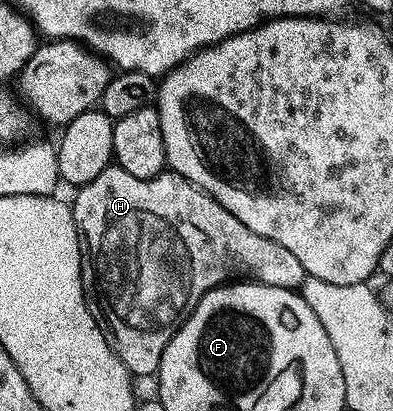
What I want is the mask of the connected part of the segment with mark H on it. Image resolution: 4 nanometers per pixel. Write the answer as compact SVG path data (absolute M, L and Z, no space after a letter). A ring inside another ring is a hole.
M113 163L102 171L102 175L98 175L98 179L79 186L75 193L76 198L71 198L70 204L74 215L74 227L80 236L80 270L84 281L84 295L89 302L101 301L104 304L101 309L95 310L96 319L100 322L104 330L104 338L110 343L114 355L118 355L118 359L122 359L122 363L128 368L128 372L133 378L155 378L159 374L164 348L170 343L172 336L178 332L181 323L192 314L196 304L211 289L217 289L229 278L239 279L244 283L295 290L299 290L306 280L302 263L298 263L298 258L291 251L286 251L286 247L282 247L282 243L274 243L274 239L266 239L262 235L250 231L250 227L246 227L246 223L242 223L242 219L234 219L234 215L230 215L230 211L226 211L226 207L222 207L222 203L218 203L205 189L190 183L190 179L177 173L161 171L157 177L138 179L138 175L130 175L130 171L121 169L119 165ZM111 301L128 301L128 305L108 305Z

